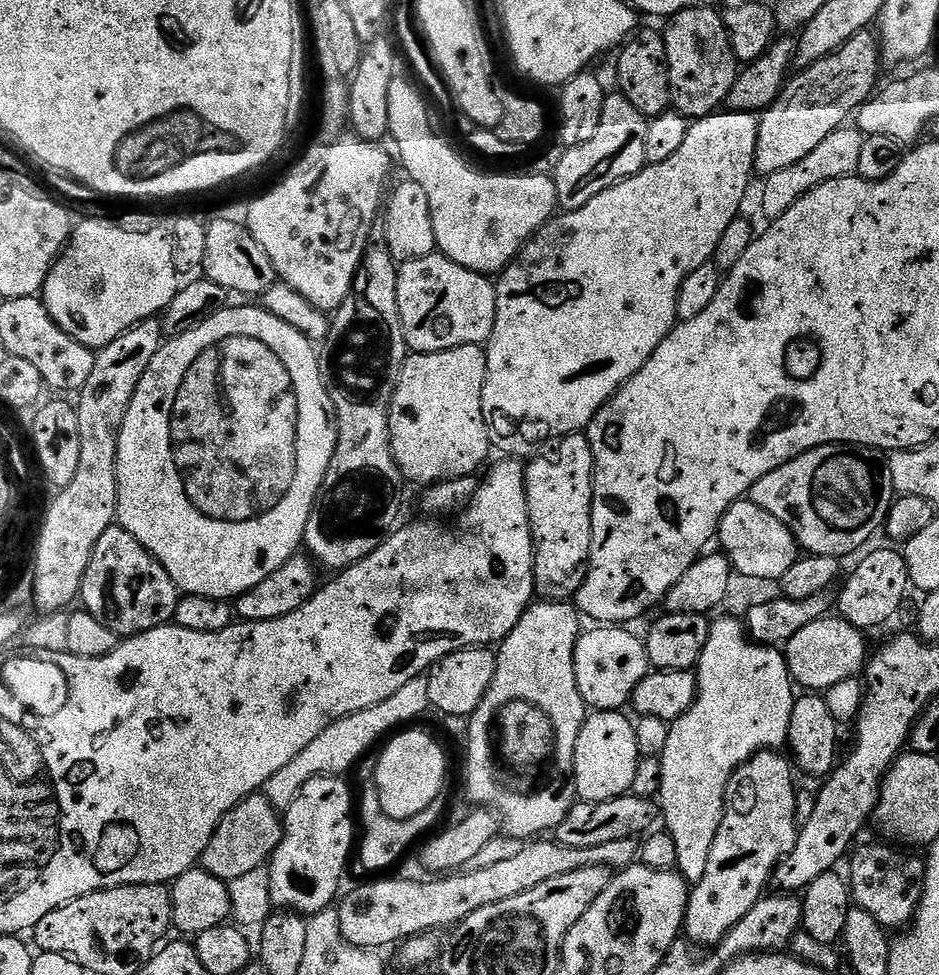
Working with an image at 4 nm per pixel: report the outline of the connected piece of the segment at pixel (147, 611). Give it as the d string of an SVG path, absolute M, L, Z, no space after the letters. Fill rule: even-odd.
M113 526L98 538L98 546L90 554L90 566L86 566L86 574L82 578L82 586L78 597L83 611L89 612L102 626L110 626L121 638L137 636L140 632L160 628L169 623L176 615L176 607L181 593L176 583L166 574L166 570L140 545L138 538L134 538L125 528Z

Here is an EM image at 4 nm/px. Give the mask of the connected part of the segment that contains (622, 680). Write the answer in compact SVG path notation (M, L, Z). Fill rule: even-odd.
M592 626L592 629L581 631L574 646L574 678L578 682L580 696L589 709L598 712L614 712L623 709L638 690L638 682L646 678L650 671L648 651L643 639L624 626Z

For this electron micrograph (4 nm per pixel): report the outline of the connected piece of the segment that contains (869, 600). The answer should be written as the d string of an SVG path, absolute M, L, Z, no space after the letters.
M878 548L868 553L853 570L850 578L837 597L836 606L841 616L855 628L869 630L892 619L904 602L906 592L910 590L909 568L903 553L890 548Z

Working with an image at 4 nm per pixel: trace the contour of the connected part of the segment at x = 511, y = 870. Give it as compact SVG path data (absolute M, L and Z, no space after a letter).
M536 838L524 842L519 853L511 859L492 866L476 866L471 870L428 878L432 880L376 878L373 884L358 885L348 897L345 895L339 901L342 938L359 948L385 950L391 944L399 945L412 936L435 933L435 928L448 930L459 926L467 916L474 914L474 910L494 906L494 902L502 902L506 898L518 898L518 894L526 894L526 890L534 890L534 886L542 886L542 882L558 878L558 874L570 874L570 870L582 870L586 866L623 870L637 863L639 855L640 840L636 838L617 838L602 846L581 848L566 846L552 838Z

